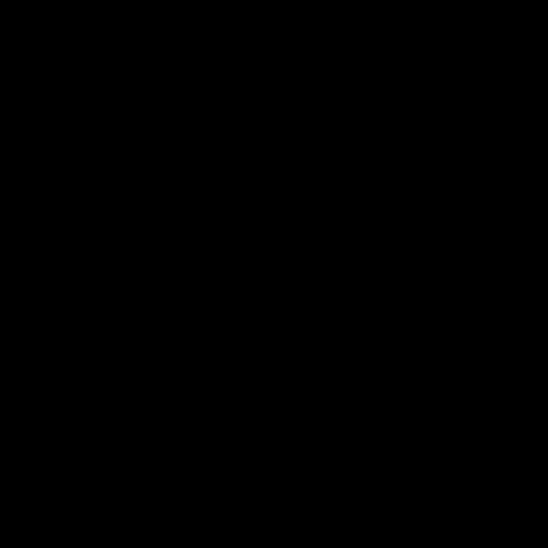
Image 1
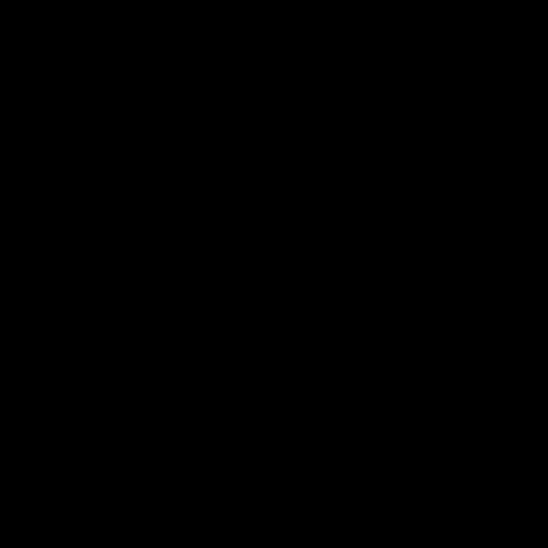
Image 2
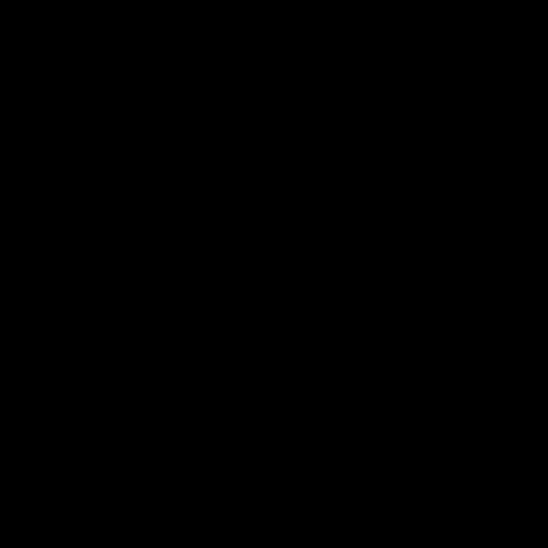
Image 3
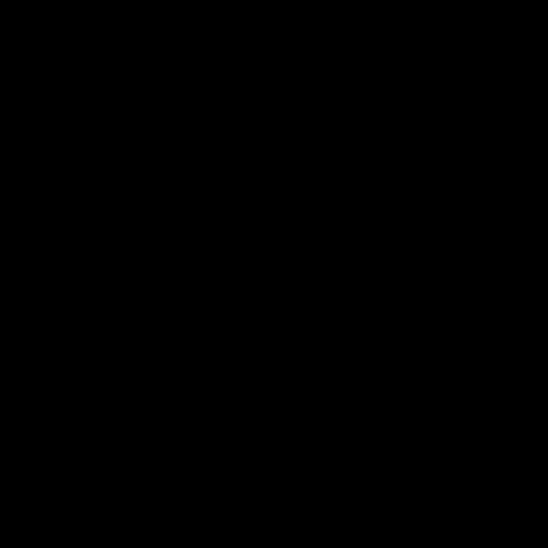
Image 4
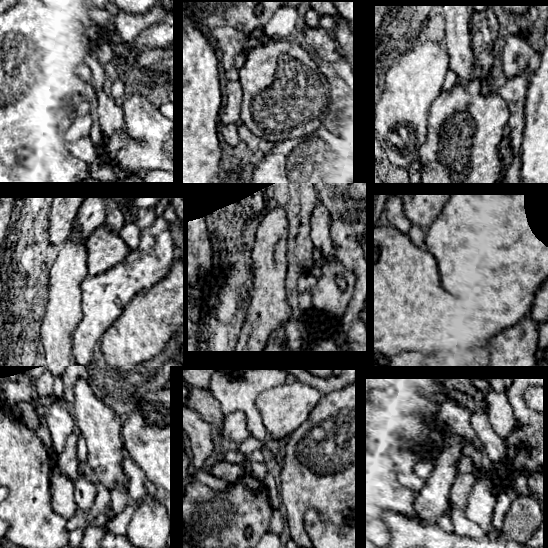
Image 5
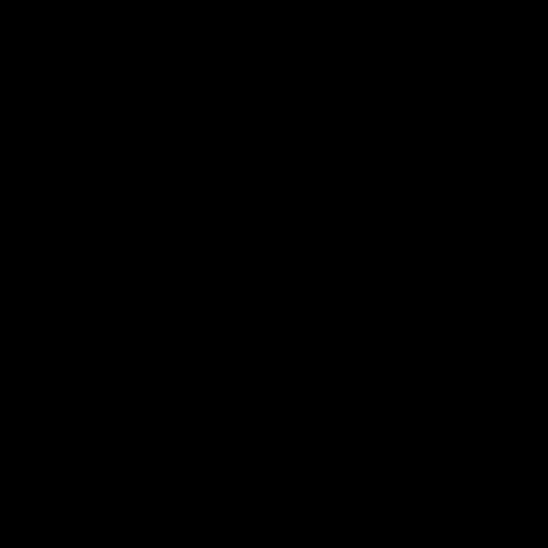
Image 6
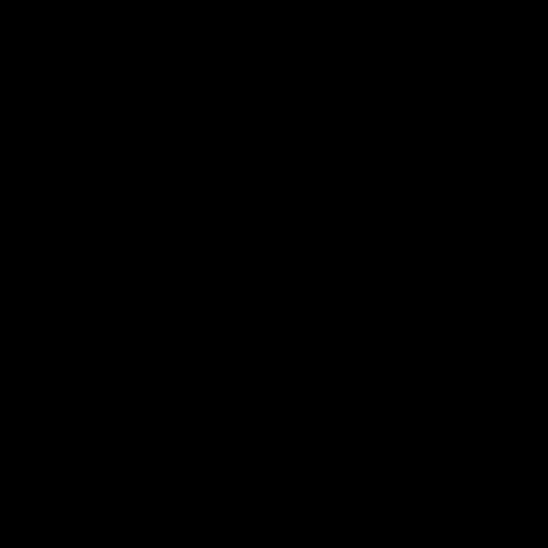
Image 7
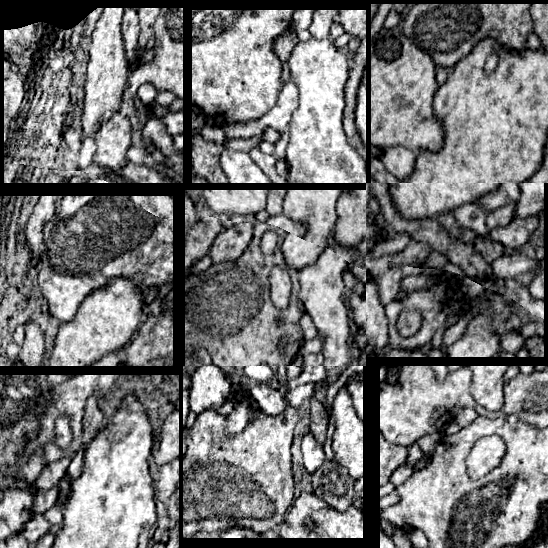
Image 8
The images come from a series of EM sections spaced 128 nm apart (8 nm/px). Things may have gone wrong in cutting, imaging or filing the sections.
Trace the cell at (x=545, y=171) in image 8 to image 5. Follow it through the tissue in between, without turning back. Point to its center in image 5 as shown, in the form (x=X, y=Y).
(x=513, y=352)

